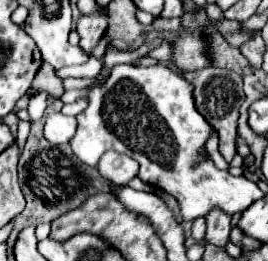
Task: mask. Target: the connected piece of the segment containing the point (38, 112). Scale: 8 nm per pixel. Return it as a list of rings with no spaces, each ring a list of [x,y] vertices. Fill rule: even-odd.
[[[44,90],[30,100],[30,104],[28,104],[30,122],[36,122],[36,120],[40,120],[44,116],[44,112],[46,112],[46,100],[48,100],[48,94]]]

